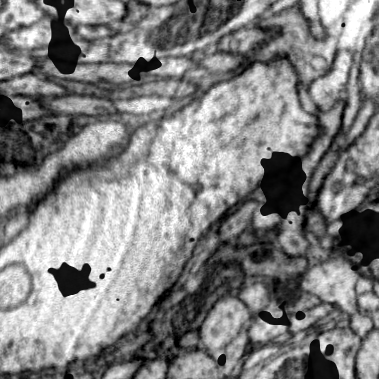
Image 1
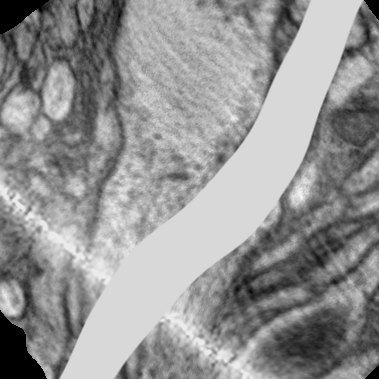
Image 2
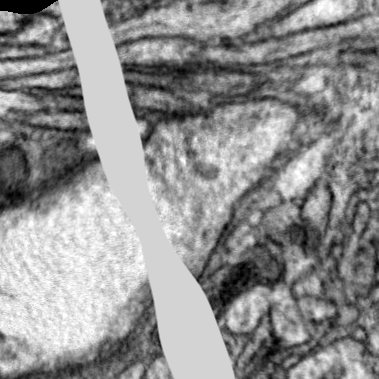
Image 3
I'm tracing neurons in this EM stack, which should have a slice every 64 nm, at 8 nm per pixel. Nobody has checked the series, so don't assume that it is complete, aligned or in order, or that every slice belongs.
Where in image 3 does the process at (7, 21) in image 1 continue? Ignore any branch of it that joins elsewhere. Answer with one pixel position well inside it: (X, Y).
(38, 30)

